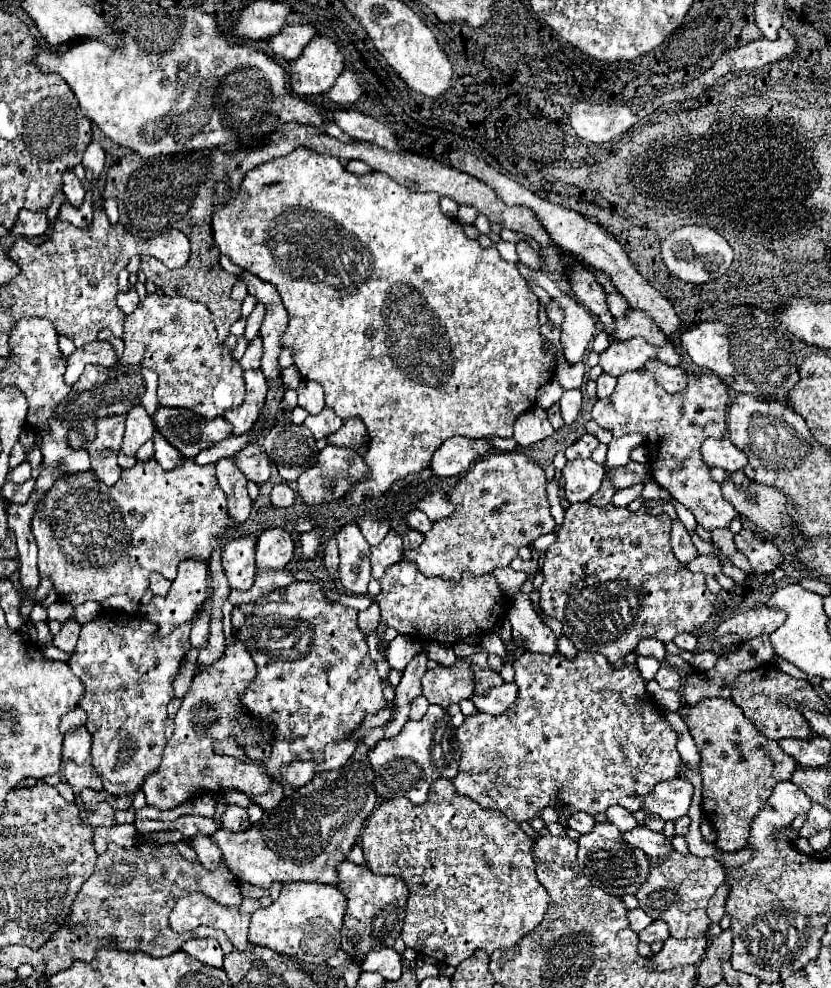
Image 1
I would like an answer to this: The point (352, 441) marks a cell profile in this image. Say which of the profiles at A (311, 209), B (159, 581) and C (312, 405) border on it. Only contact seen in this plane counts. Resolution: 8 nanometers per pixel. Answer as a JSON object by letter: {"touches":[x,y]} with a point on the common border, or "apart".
{"A":{"touches":[362,422]},"B":"apart","C":"apart"}

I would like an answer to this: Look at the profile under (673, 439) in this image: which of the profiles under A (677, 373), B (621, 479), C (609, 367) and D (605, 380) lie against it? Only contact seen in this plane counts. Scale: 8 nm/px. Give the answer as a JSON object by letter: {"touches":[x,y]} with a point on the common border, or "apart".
{"A":{"touches":[662,387]},"B":{"touches":[649,469]},"C":{"touches":[630,370]},"D":{"touches":[611,392]}}

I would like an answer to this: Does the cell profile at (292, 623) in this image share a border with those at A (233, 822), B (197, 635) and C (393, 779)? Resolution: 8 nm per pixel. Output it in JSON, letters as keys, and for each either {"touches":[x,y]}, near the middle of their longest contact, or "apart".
{"A":"apart","B":"apart","C":"apart"}

